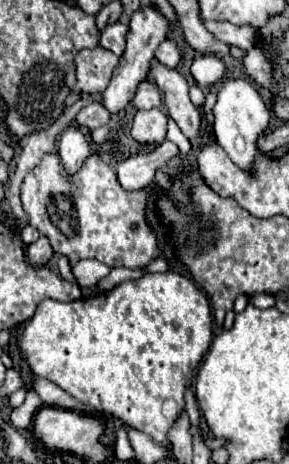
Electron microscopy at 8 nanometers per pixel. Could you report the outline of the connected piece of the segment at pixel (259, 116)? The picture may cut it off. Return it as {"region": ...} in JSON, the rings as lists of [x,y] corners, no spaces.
{"region":[[[224,78],[218,94],[216,104],[212,108],[214,114],[214,134],[216,142],[226,150],[226,154],[244,170],[248,170],[258,154],[256,142],[262,136],[262,132],[268,128],[270,122],[270,108],[262,102],[256,88],[246,82],[244,78]]]}

